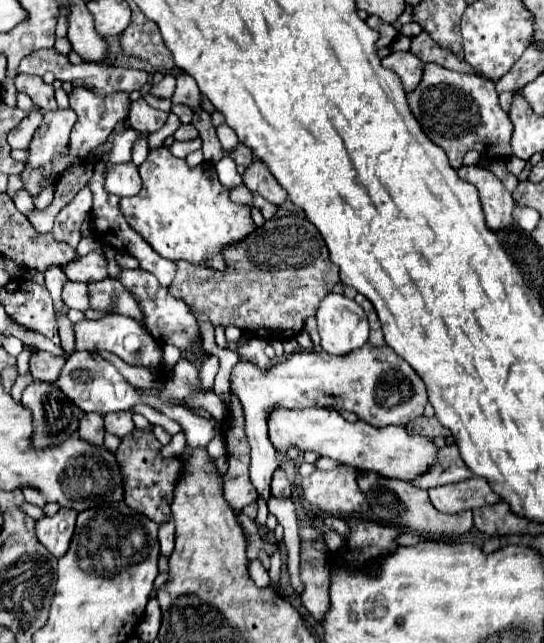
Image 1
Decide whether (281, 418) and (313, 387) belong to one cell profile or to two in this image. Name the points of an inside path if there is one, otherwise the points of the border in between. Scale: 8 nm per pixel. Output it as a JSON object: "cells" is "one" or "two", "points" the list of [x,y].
{"cells":"two","points":[[277,453],[275,445],[269,438],[267,426],[268,415],[275,408],[296,410],[308,407],[325,407],[336,409]]}

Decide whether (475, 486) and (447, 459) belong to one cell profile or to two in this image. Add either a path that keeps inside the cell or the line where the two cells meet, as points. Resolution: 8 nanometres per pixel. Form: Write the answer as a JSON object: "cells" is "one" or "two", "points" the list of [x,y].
{"cells":"two","points":[[427,490],[442,485],[459,483],[460,481],[465,481],[466,479],[470,479],[470,477],[473,476]]}

